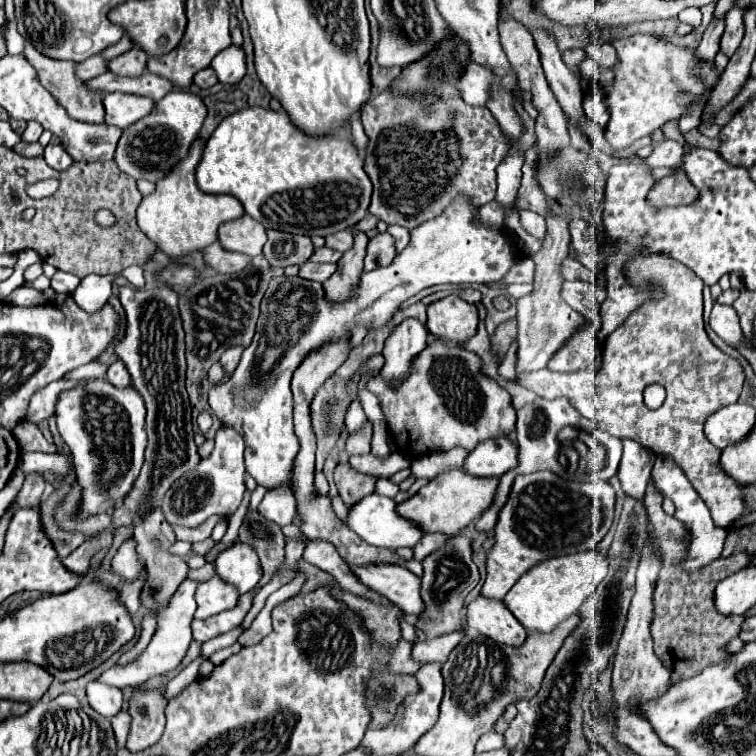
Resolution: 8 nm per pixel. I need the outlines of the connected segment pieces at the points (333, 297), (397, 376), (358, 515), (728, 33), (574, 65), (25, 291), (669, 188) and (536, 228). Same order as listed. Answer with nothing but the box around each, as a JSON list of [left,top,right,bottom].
[[324,231,368,301],[380,319,428,385],[344,493,424,549],[720,9,744,57],[562,49,586,77],[6,285,46,307],[648,165,698,207],[520,210,546,239]]

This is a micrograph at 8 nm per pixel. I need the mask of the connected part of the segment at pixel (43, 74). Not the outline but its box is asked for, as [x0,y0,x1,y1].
[24,43,104,123]

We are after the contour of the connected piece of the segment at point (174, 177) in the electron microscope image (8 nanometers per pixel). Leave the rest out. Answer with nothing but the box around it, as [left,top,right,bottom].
[138,139,244,259]

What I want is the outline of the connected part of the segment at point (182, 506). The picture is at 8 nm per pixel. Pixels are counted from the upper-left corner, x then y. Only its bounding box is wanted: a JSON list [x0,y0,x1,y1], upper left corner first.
[160,427,246,527]

